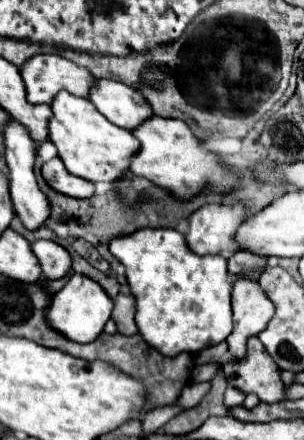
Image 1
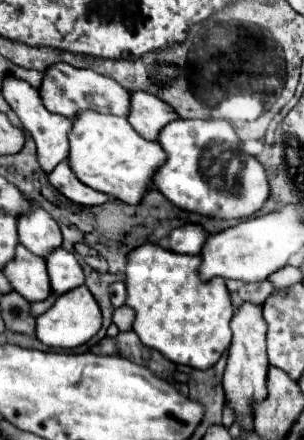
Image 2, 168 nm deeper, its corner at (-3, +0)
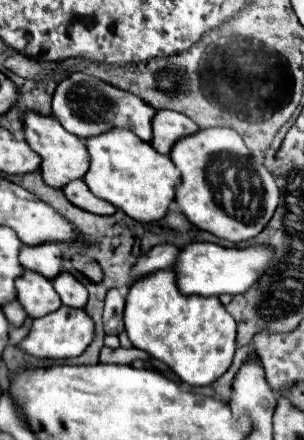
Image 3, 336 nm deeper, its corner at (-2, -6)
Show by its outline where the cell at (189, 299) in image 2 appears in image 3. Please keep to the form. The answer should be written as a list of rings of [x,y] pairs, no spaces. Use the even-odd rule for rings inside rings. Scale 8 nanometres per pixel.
[[[172,270],[154,272],[142,280],[136,280],[130,286],[130,292],[126,298],[126,310],[124,310],[124,324],[126,324],[128,338],[136,348],[148,352],[152,358],[170,366],[170,370],[174,370],[174,374],[190,386],[210,386],[232,364],[234,350],[236,350],[236,322],[234,322],[234,318],[226,312],[226,308],[220,304],[220,300],[216,296],[202,298],[202,296],[180,294],[180,290],[174,282]]]

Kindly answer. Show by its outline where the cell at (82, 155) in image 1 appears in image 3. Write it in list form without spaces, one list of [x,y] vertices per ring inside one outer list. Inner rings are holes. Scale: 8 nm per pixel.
[[[104,132],[102,136],[86,140],[86,144],[90,170],[86,172],[84,182],[98,198],[114,204],[138,222],[156,222],[168,214],[168,208],[174,202],[174,192],[182,182],[170,156],[162,156],[150,144],[138,140],[134,132]]]

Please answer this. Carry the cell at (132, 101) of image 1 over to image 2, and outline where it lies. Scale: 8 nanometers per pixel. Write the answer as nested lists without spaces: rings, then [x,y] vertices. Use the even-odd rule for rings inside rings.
[[[141,90],[131,92],[127,120],[133,126],[133,130],[145,140],[157,140],[159,130],[175,118],[179,118],[175,110],[157,96],[151,96]]]

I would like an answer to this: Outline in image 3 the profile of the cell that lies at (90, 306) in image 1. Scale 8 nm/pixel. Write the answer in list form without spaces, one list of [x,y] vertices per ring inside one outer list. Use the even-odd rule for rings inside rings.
[[[60,306],[56,312],[46,314],[42,318],[32,320],[28,336],[18,344],[18,348],[34,358],[40,360],[60,360],[60,358],[76,358],[80,356],[88,344],[92,342],[94,336],[94,322],[90,316],[86,316],[84,310],[80,308],[66,308]]]

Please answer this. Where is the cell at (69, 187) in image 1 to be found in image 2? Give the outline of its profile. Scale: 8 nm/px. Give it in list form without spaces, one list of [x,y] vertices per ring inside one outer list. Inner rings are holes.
[[[63,160],[61,164],[57,164],[57,168],[49,174],[49,182],[63,194],[67,196],[71,202],[79,202],[83,206],[95,206],[95,204],[105,204],[109,200],[107,194],[93,190],[89,186],[85,186],[69,168],[69,164]]]

